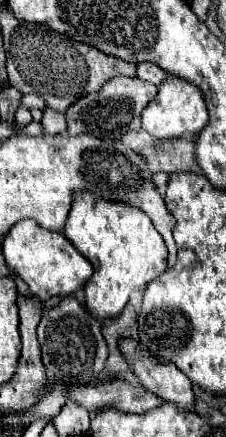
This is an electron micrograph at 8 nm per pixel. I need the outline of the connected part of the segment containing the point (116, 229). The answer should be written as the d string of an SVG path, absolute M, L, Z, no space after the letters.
M92 191L72 193L72 209L64 225L64 235L94 265L94 275L86 283L86 305L100 321L120 315L130 291L144 287L166 269L168 253L162 235L144 211L124 201L108 201Z

